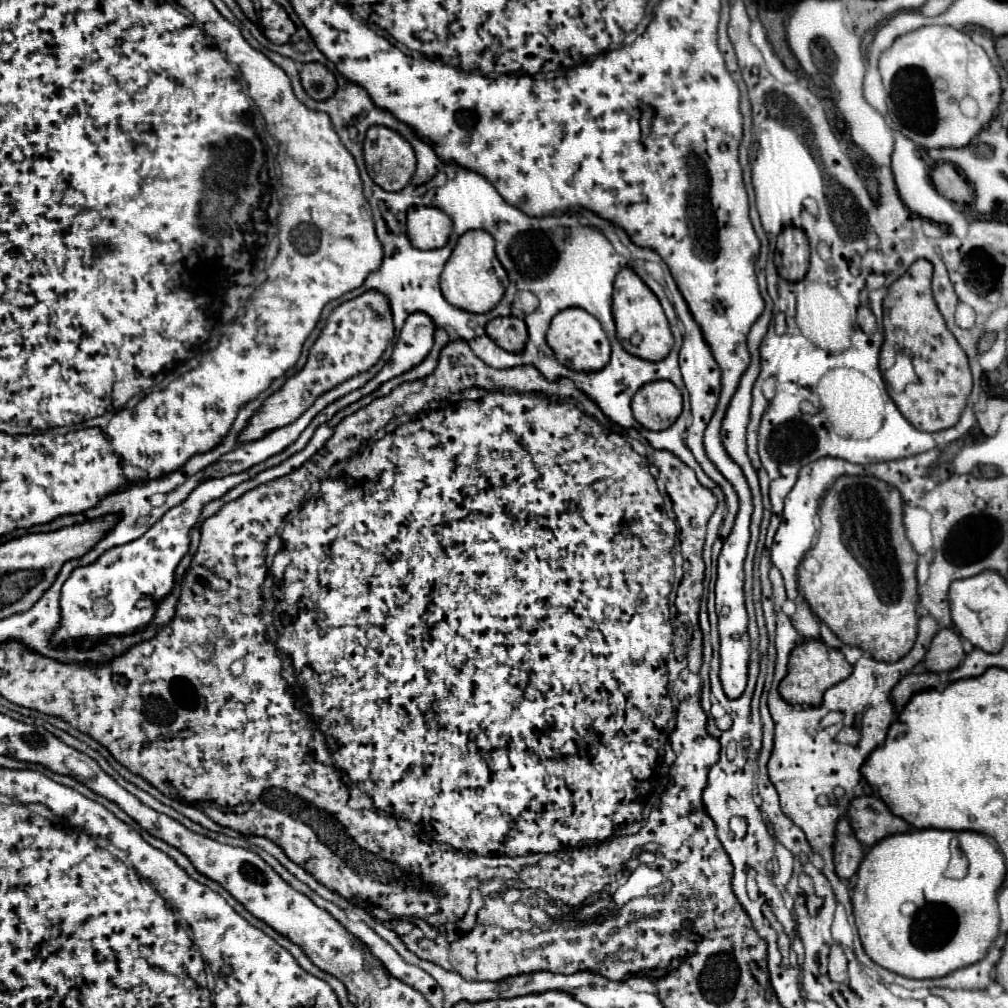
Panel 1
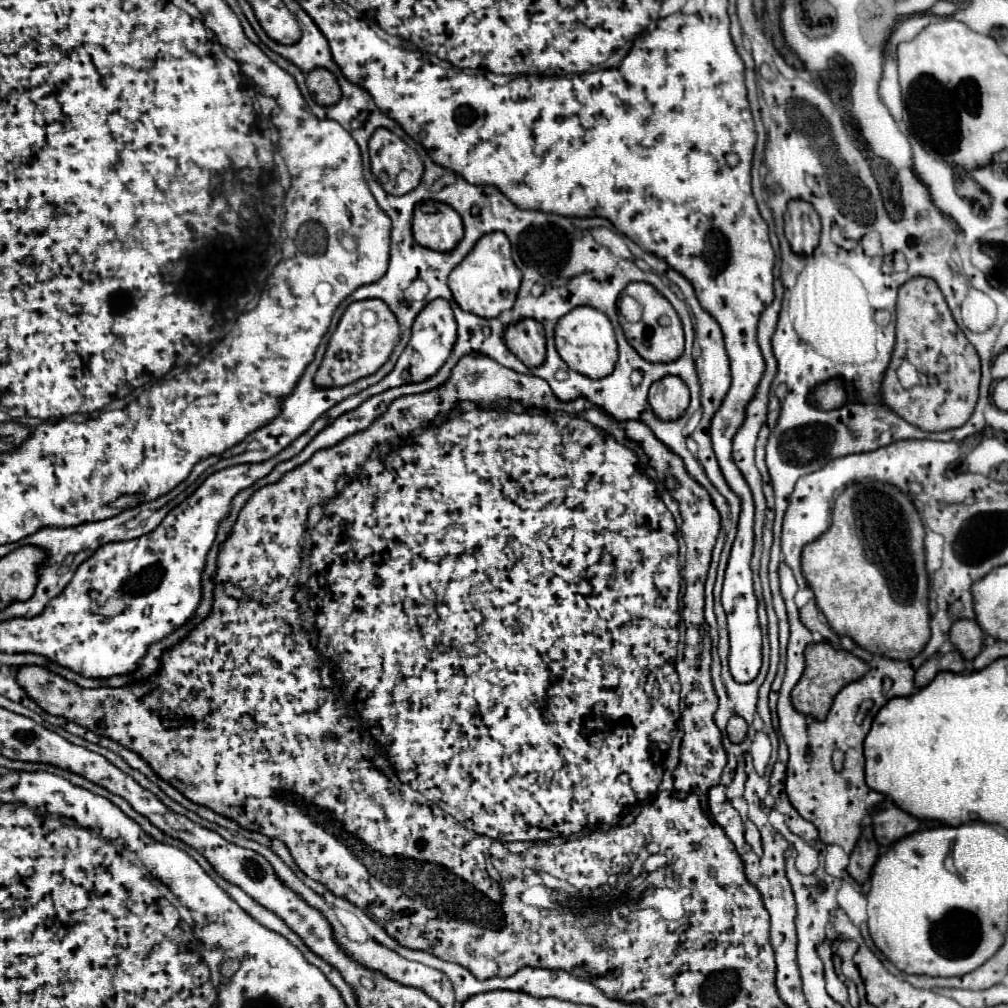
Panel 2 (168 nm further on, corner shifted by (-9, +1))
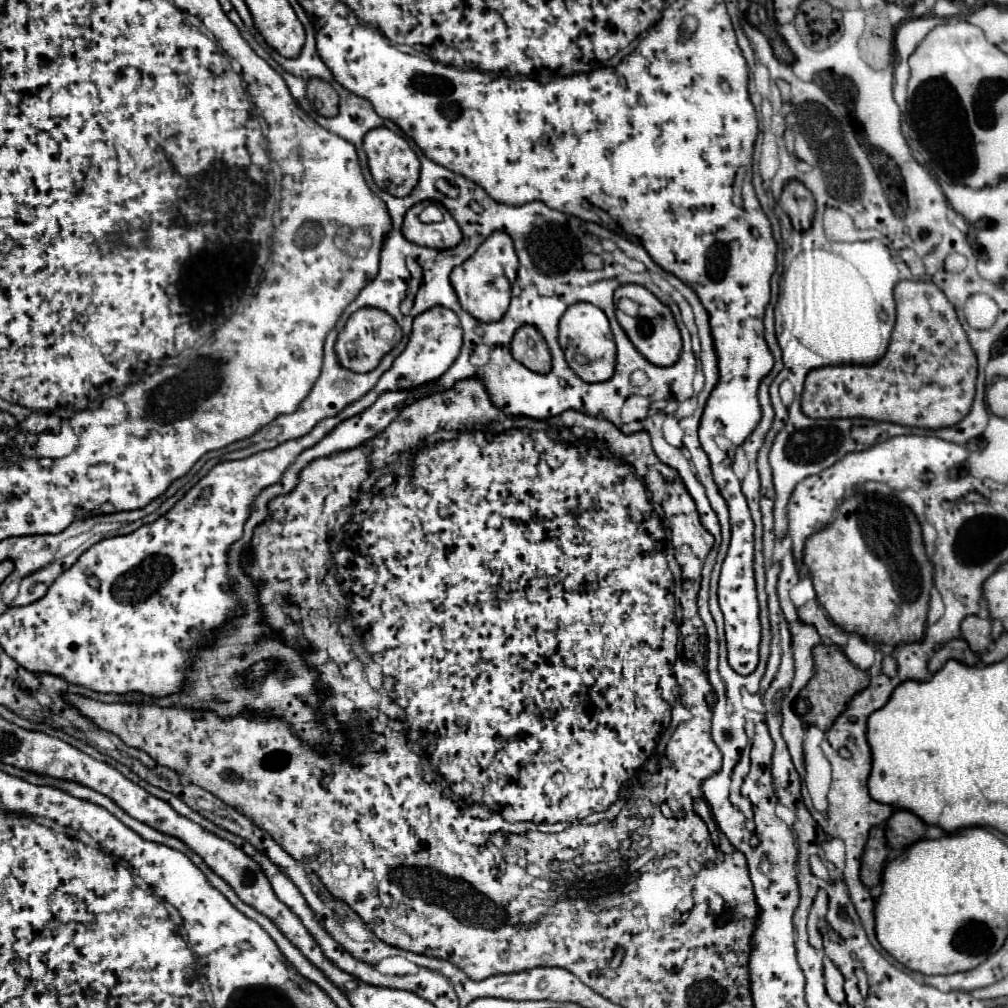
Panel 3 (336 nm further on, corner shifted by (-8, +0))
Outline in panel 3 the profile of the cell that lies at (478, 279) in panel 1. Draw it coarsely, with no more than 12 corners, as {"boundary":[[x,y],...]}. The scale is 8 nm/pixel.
{"boundary":[[494,231],[450,281],[462,309],[500,321],[510,293],[488,281],[516,279],[512,239]]}

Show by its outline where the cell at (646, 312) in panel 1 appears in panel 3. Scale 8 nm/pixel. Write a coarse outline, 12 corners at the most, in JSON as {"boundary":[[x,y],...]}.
{"boundary":[[620,285],[616,299],[638,315],[616,313],[632,345],[658,367],[682,351],[672,311],[642,285]]}

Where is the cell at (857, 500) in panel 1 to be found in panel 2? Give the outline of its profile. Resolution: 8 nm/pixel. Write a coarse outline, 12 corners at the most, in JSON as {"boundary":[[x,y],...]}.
{"boundary":[[861,480],[801,558],[837,634],[911,660],[931,634],[921,516]]}

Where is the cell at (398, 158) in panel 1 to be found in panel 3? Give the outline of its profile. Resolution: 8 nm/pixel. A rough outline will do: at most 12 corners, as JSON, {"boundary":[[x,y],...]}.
{"boundary":[[386,127],[364,137],[380,189],[406,197],[420,161],[404,137]]}

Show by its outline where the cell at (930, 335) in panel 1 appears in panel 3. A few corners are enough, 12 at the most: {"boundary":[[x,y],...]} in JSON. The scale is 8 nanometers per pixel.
{"boundary":[[898,281],[874,365],[808,373],[812,419],[952,427],[976,355],[942,289]]}

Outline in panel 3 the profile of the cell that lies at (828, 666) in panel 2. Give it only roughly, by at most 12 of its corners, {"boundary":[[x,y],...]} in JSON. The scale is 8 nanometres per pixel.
{"boundary":[[836,645],[814,647],[804,723],[828,731],[870,677]]}

